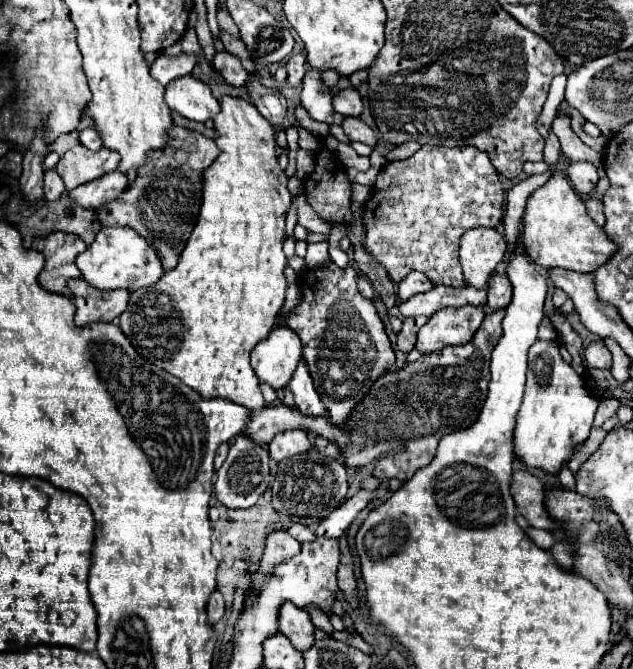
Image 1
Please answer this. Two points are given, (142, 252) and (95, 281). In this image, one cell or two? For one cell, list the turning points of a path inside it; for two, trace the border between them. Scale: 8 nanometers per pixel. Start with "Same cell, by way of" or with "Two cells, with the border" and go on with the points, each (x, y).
Same cell, by way of (118, 263)

